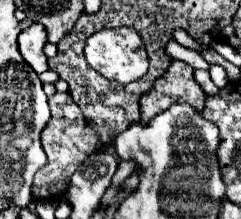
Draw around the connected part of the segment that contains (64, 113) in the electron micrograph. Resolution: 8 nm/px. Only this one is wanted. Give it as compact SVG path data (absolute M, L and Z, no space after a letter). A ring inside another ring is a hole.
M56 92L54 96L48 98L48 104L52 110L52 118L50 118L48 126L42 130L42 146L44 146L44 152L48 154L48 164L34 178L34 198L54 202L66 194L68 182L70 182L70 176L74 174L74 170L90 154L100 152L104 146L98 140L96 130L86 124L84 116L80 114L80 108L76 106L76 102L72 102L70 94Z

